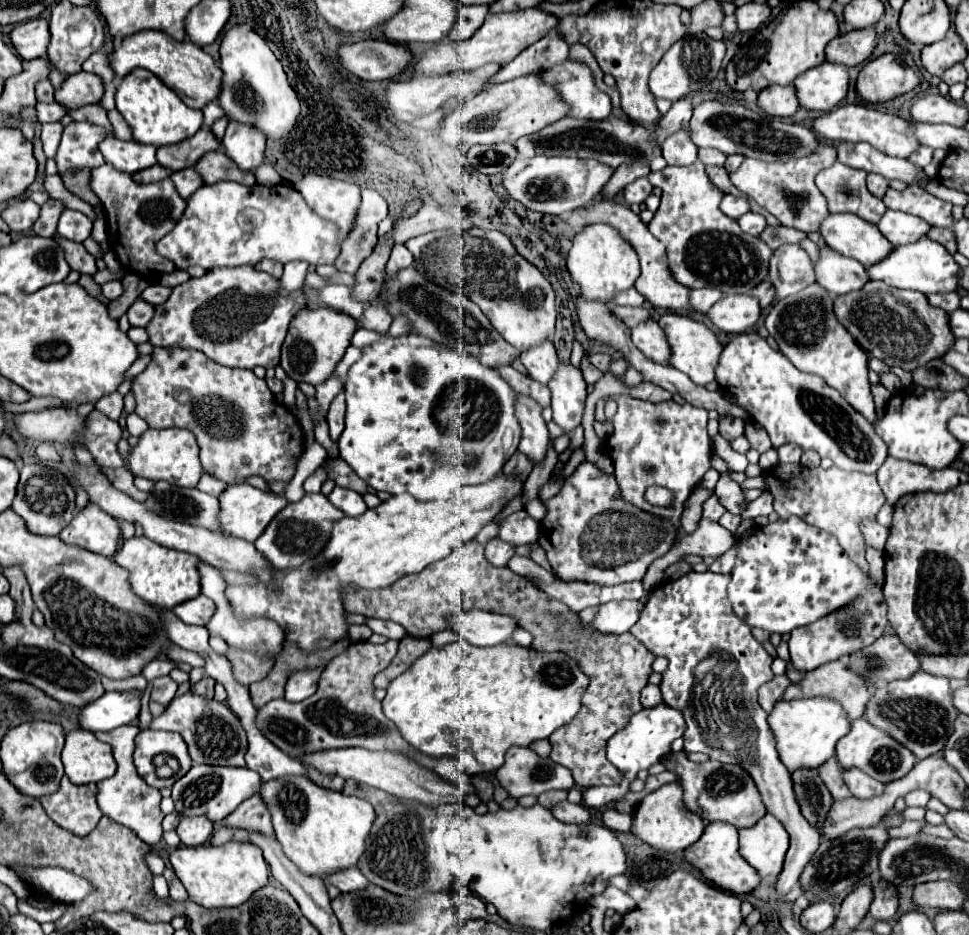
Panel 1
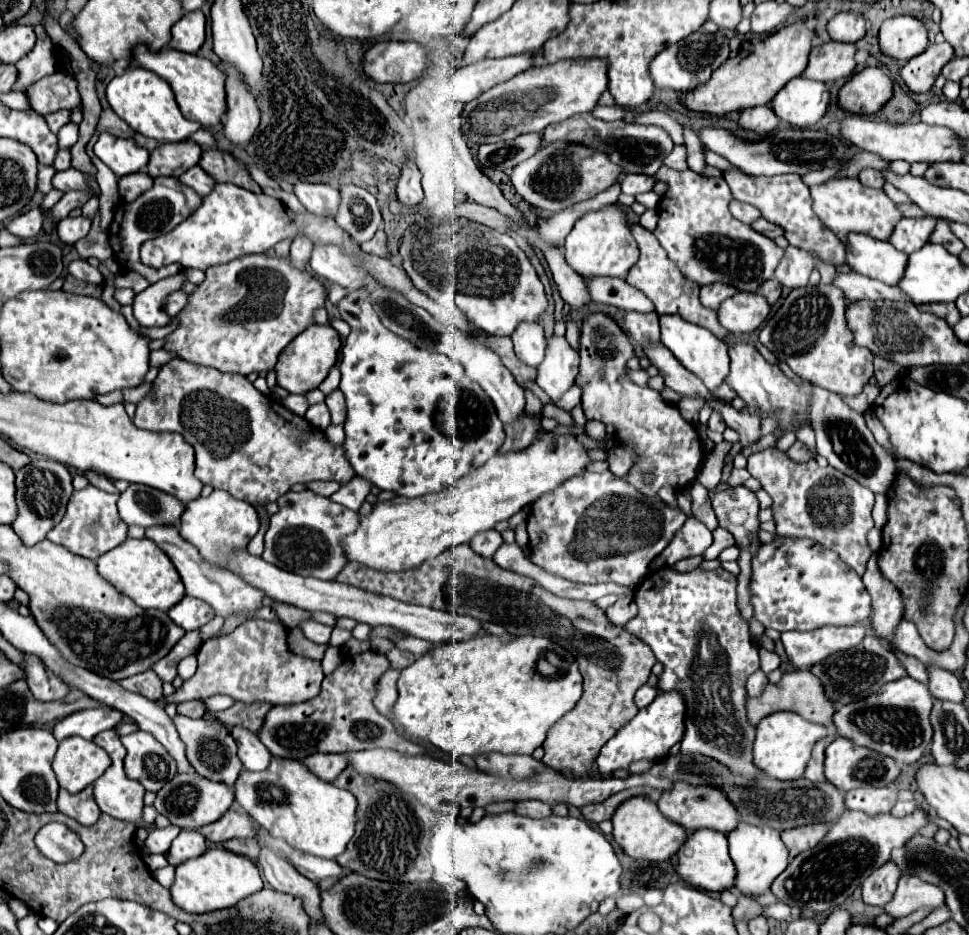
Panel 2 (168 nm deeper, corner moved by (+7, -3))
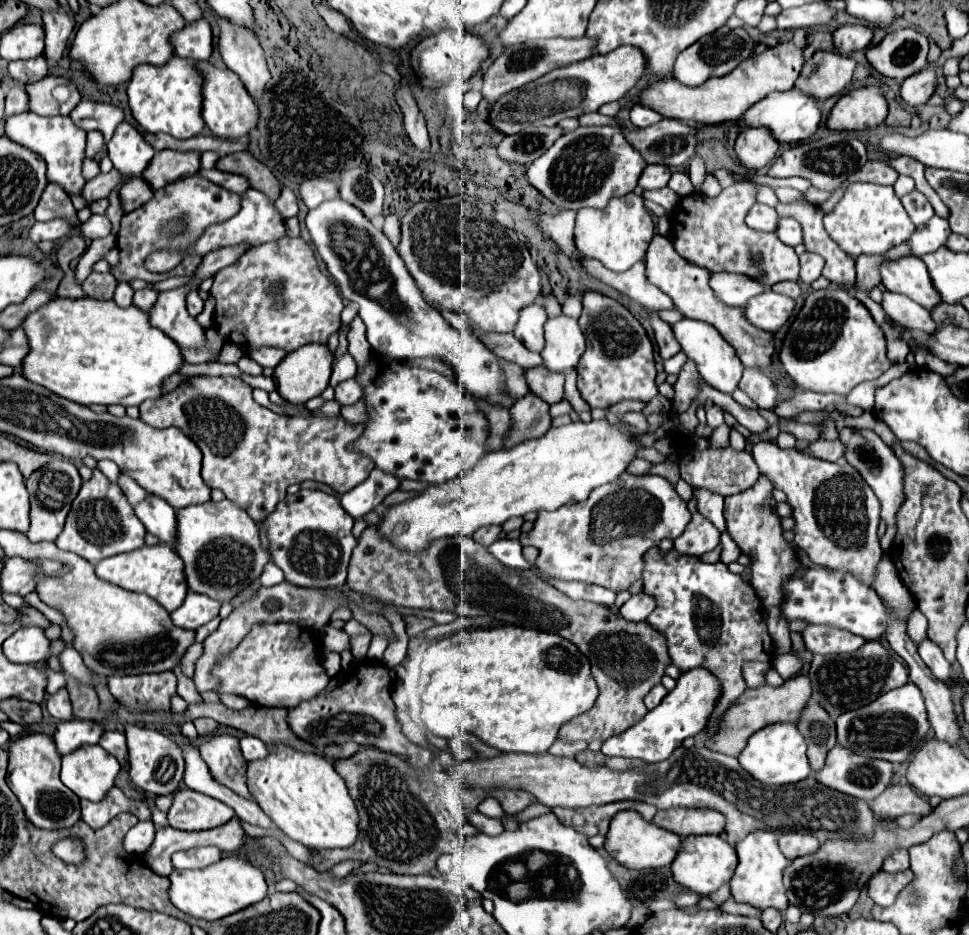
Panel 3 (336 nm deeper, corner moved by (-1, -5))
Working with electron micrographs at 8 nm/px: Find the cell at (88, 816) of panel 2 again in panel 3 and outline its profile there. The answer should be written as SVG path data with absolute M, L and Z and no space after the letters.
M118 788L108 790L108 794L100 802L90 802L90 800L80 800L82 808L82 820L90 828L102 828L106 826L116 814L120 812L132 812L140 820L150 820L152 812L144 800L128 800Z

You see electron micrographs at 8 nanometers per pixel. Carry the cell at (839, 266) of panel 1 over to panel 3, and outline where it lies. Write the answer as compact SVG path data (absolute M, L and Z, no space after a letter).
M888 290L882 292L882 308L892 320L904 324L906 328L916 328L924 332L934 332L938 328L930 318L930 312L926 308L920 308L920 304L916 304L904 294Z

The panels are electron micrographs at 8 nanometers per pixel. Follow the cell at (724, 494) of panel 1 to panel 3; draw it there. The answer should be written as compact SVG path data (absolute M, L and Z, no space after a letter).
M760 476L760 480L752 488L740 494L734 494L734 496L726 496L726 502L724 502L724 518L726 518L728 534L740 546L742 554L750 556L752 588L756 590L764 608L780 604L782 582L800 568L794 548L782 538L782 528L780 528L780 518L776 514L776 502L772 498L772 488L774 486L768 484L764 476Z

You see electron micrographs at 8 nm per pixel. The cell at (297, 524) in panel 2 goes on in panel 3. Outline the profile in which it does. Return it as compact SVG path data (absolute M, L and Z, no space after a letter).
M300 490L298 494L286 496L260 526L266 530L270 538L272 560L278 568L282 568L288 582L304 588L340 588L346 584L350 554L358 542L352 534L354 518L348 516L348 512L340 506L340 500L336 496L330 496L322 490Z

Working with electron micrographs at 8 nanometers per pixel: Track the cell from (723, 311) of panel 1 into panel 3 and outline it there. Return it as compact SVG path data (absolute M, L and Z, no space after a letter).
M766 290L746 302L744 316L752 326L766 332L776 332L788 320L792 310L794 310L792 298Z

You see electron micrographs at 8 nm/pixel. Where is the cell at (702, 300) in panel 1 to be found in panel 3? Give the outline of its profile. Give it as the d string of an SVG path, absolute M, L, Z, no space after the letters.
M712 274L710 288L716 292L716 298L726 306L744 306L752 296L760 294L764 288L756 280L748 280L740 274Z

